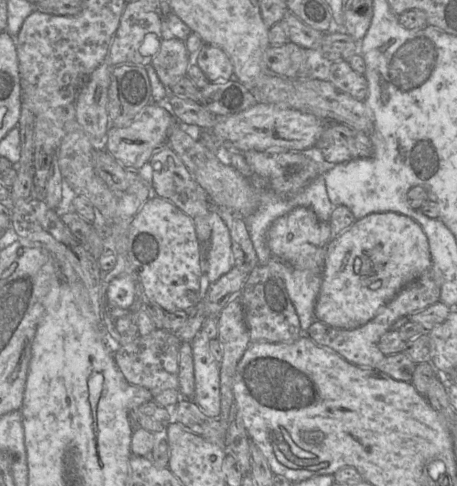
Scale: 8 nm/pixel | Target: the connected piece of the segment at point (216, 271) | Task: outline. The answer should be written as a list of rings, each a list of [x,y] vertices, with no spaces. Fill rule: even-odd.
[[[215,207],[210,210],[209,224],[212,229],[211,238],[202,250],[202,299],[210,284],[234,266],[230,231]]]

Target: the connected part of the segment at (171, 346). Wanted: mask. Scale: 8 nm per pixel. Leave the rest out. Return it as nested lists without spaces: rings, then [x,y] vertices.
[[[155,329],[148,335],[138,336],[126,345],[112,347],[112,351],[118,369],[130,384],[147,388],[152,393],[152,401],[171,409],[181,399],[179,384],[181,343],[175,333]]]

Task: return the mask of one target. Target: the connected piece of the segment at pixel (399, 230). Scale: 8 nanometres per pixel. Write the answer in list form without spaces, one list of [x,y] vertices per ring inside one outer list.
[[[395,212],[372,213],[359,220],[327,245],[322,283],[315,304],[315,318],[338,329],[365,325],[403,289],[432,266],[427,236],[412,218]]]

